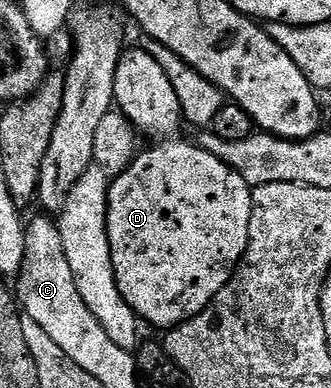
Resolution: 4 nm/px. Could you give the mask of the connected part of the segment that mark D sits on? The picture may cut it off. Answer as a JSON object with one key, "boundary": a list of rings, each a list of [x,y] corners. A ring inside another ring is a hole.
{"boundary":[[[165,140],[154,148],[142,151],[133,159],[129,169],[122,172],[109,185],[109,205],[107,206],[107,234],[111,242],[111,254],[115,266],[115,278],[125,301],[146,325],[158,324],[161,330],[168,330],[176,325],[184,324],[192,316],[200,314],[213,299],[223,291],[229,279],[233,277],[240,263],[245,258],[249,245],[249,223],[253,209],[253,194],[251,185],[235,170],[231,170],[215,154],[207,154],[196,143],[188,144],[185,140]]]}

